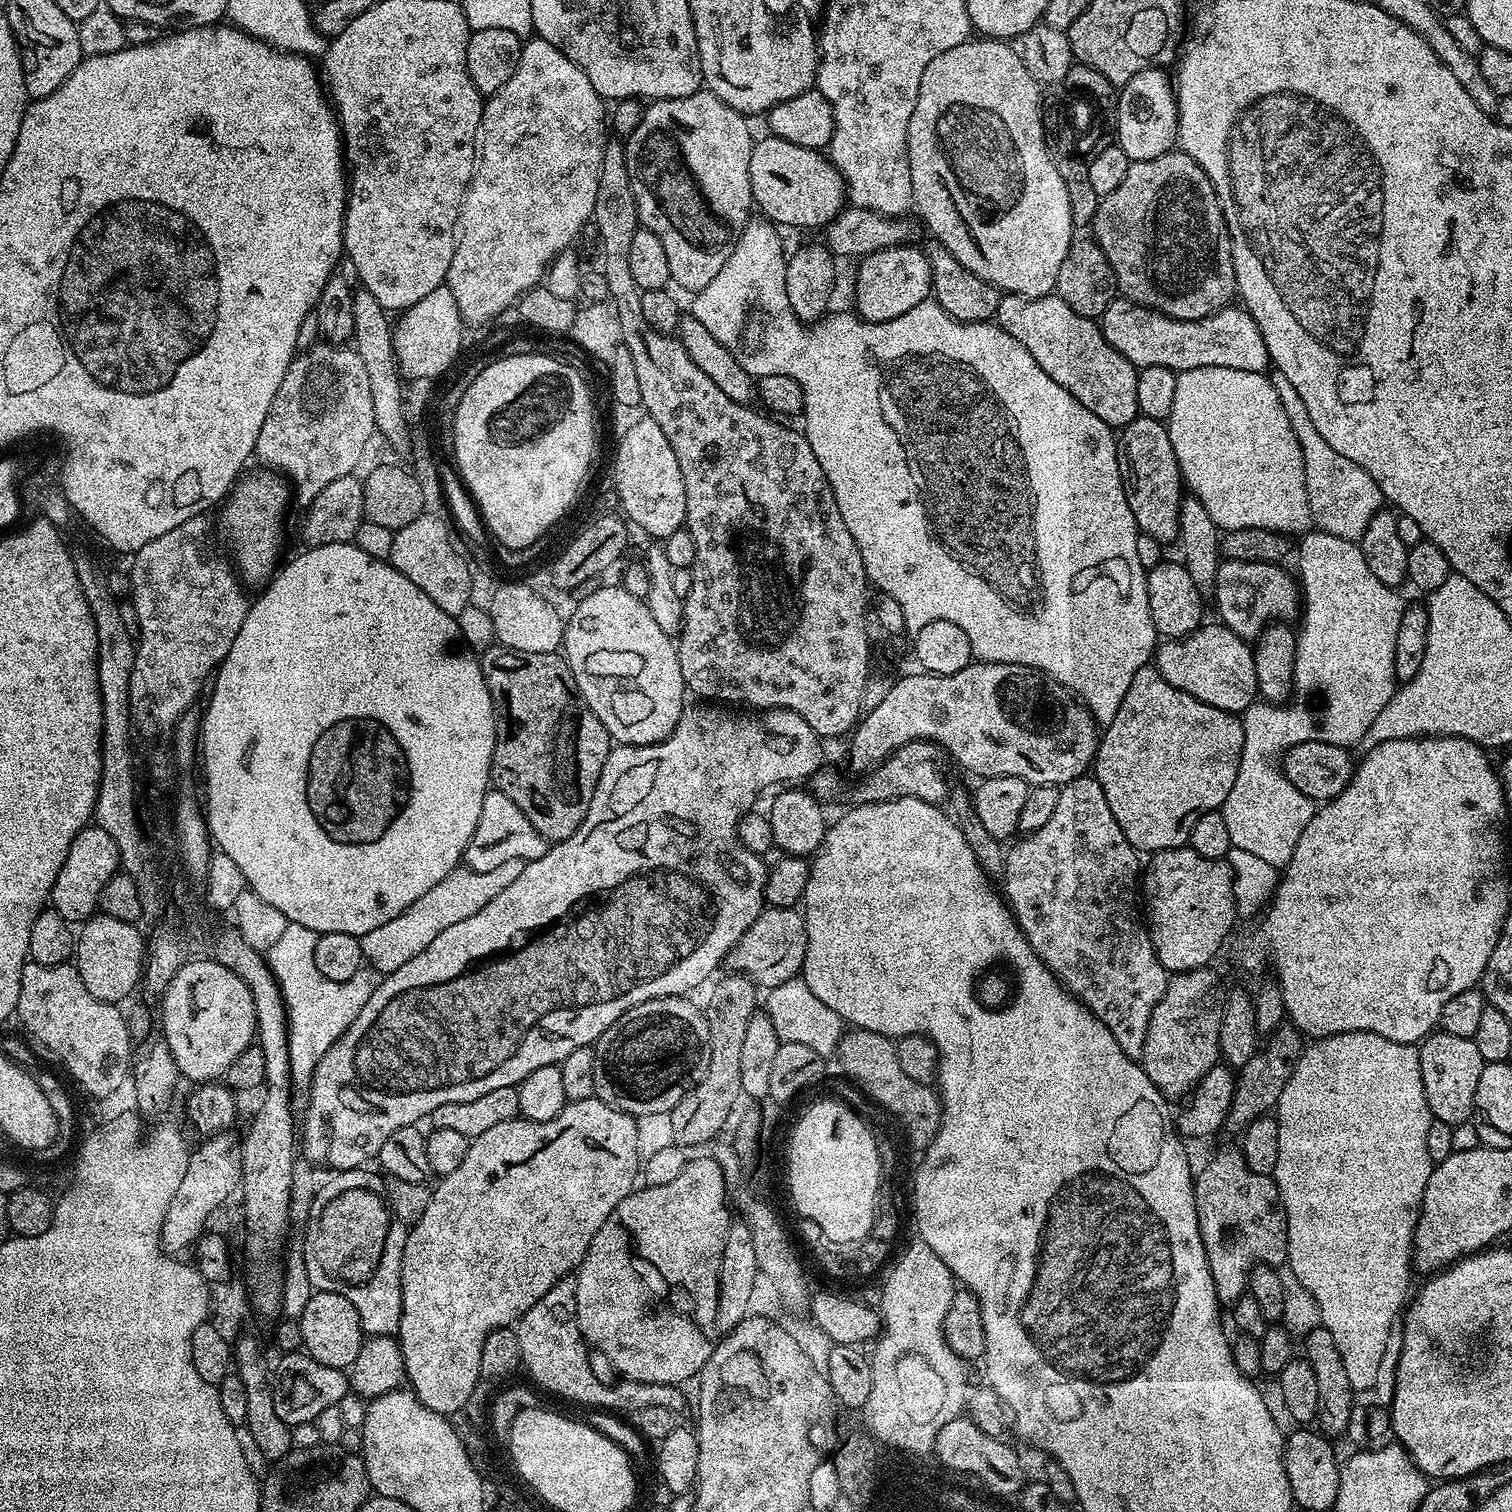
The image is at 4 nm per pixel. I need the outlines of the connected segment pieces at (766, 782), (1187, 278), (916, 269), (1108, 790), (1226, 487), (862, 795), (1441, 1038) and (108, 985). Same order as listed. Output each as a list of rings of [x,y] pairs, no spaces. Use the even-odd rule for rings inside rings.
[[[708,702],[697,704],[700,704],[697,708],[692,708],[692,706],[685,707],[668,739],[659,740],[656,744],[620,744],[613,747],[612,753],[606,758],[606,766],[602,766],[602,774],[598,778],[598,786],[594,790],[594,798],[590,802],[590,810],[586,814],[582,826],[578,826],[578,830],[574,830],[574,834],[570,834],[567,842],[559,845],[560,852],[550,850],[542,860],[527,861],[522,874],[518,878],[514,878],[514,882],[510,886],[506,886],[506,890],[502,894],[498,894],[498,898],[494,902],[482,906],[482,910],[478,910],[478,914],[470,914],[470,918],[465,918],[464,921],[458,922],[455,926],[442,930],[442,934],[438,934],[438,938],[434,938],[434,942],[430,942],[430,946],[426,946],[426,950],[422,950],[422,954],[418,954],[418,958],[410,958],[410,962],[406,962],[406,966],[387,973],[381,979],[378,990],[374,990],[374,994],[370,994],[370,1002],[366,1002],[366,1006],[362,1006],[362,1010],[358,1013],[358,1018],[354,1018],[354,1022],[350,1022],[350,1026],[344,1031],[342,1038],[338,1038],[338,1042],[334,1042],[334,1046],[330,1046],[330,1050],[326,1050],[326,1054],[312,1071],[312,1082],[306,1089],[306,1095],[308,1095],[308,1117],[302,1120],[303,1159],[336,1172],[348,1172],[352,1168],[364,1168],[367,1165],[367,1160],[375,1161],[379,1157],[382,1150],[382,1142],[386,1142],[386,1138],[390,1138],[390,1134],[394,1134],[394,1130],[402,1130],[403,1128],[419,1125],[421,1123],[419,1120],[423,1116],[424,1119],[431,1117],[432,1112],[438,1110],[438,1106],[446,1106],[446,1102],[474,1102],[474,1098],[482,1098],[482,1094],[490,1094],[490,1090],[498,1090],[501,1086],[516,1088],[527,1076],[534,1074],[534,1070],[538,1070],[542,1066],[550,1066],[551,1064],[559,1065],[560,1061],[566,1058],[566,1054],[570,1054],[570,1050],[578,1050],[579,1048],[595,1045],[597,1038],[607,1028],[614,1026],[614,1022],[618,1022],[618,1018],[622,1018],[622,1014],[626,1014],[626,1010],[630,1010],[642,1002],[653,1000],[659,996],[682,996],[691,993],[691,988],[698,987],[719,964],[723,965],[727,961],[729,950],[740,941],[742,934],[746,934],[746,930],[750,930],[750,926],[759,918],[766,907],[764,887],[768,877],[768,868],[764,864],[765,861],[762,857],[751,852],[740,841],[740,835],[736,828],[739,826],[742,817],[757,807],[756,795],[763,788],[773,787],[772,789],[775,789],[785,782],[804,782],[811,778],[815,772],[821,771],[823,764],[820,763],[824,760],[824,748],[820,745],[823,744],[821,736],[808,725],[806,718],[802,718],[785,708],[729,710],[727,707],[713,706]]]
[[[1182,151],[1131,161],[1122,186],[1101,199],[1090,232],[1110,262],[1119,295],[1133,304],[1153,308],[1175,320],[1201,320],[1229,307],[1237,295],[1228,227],[1216,191],[1194,158]]]
[[[908,247],[883,248],[872,252],[859,261],[860,269],[856,272],[856,308],[854,307],[854,312],[861,320],[868,320],[872,324],[881,324],[897,316],[898,310],[918,306],[932,296],[932,271],[930,270],[928,253],[923,247]]]
[[[1149,663],[1142,666],[1142,670],[1138,670],[1138,674],[1134,674],[1134,679],[1130,682],[1130,690],[1126,690],[1126,698],[1122,698],[1122,706],[1118,706],[1118,714],[1114,714],[1114,718],[1106,725],[1099,737],[1094,761],[1094,775],[1096,781],[1102,786],[1102,794],[1106,794],[1106,806],[1110,806],[1110,814],[1114,814],[1114,822],[1118,822],[1118,826],[1122,826],[1122,834],[1126,834],[1126,838],[1133,848],[1141,853],[1151,854],[1167,848],[1185,847],[1188,844],[1188,835],[1194,822],[1198,822],[1198,818],[1202,818],[1202,814],[1223,809],[1226,798],[1230,794],[1230,786],[1234,786],[1234,778],[1238,778],[1238,766],[1243,749],[1244,722],[1237,713],[1218,710],[1214,706],[1170,686],[1170,682],[1166,682],[1166,678],[1162,678],[1162,674]]]
[[[1202,366],[1198,370],[1176,373],[1176,381],[1178,386],[1174,390],[1174,407],[1171,408],[1166,421],[1170,446],[1174,446],[1174,458],[1178,458],[1180,474],[1187,491],[1196,496],[1198,502],[1202,502],[1202,506],[1206,506],[1206,511],[1210,514],[1210,518],[1214,518],[1217,529],[1227,533],[1234,530],[1245,530],[1247,527],[1257,527],[1261,530],[1283,533],[1288,538],[1296,538],[1307,533],[1313,527],[1313,520],[1310,502],[1307,501],[1302,446],[1299,445],[1298,438],[1291,429],[1286,411],[1282,410],[1278,391],[1271,384],[1269,377],[1264,372],[1234,370],[1230,366]]]
[[[915,740],[906,746],[897,748],[881,764],[876,765],[871,774],[856,788],[856,800],[862,804],[873,804],[875,800],[897,800],[898,798],[922,798],[922,802],[939,805],[940,799],[950,792],[948,780],[944,777],[944,760],[941,749],[931,740]]]
[[[1436,1030],[1424,1037],[1419,1050],[1422,1086],[1433,1117],[1453,1126],[1471,1121],[1478,1078],[1486,1063],[1482,1054],[1478,1054],[1475,1039],[1458,1038],[1458,1034]]]
[[[103,914],[91,916],[79,925],[74,953],[74,967],[82,978],[82,986],[107,1004],[119,1005],[136,987],[141,987],[146,967],[146,940],[134,924]]]

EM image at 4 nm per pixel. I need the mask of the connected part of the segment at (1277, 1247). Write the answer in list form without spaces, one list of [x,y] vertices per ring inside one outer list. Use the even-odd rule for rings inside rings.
[[[1232,1148],[1218,1153],[1201,1172],[1199,1169],[1195,1173],[1194,1187],[1198,1230],[1202,1234],[1202,1246],[1206,1250],[1210,1274],[1214,1278],[1216,1299],[1221,1305],[1231,1306],[1248,1292],[1248,1277],[1257,1266],[1280,1266],[1287,1261],[1288,1227],[1284,1203],[1275,1179],[1254,1174],[1254,1170],[1246,1166],[1243,1151],[1236,1149],[1235,1152]]]

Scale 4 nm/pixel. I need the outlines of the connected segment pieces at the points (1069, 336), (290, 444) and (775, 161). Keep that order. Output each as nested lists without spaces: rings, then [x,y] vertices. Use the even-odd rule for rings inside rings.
[[[1004,294],[1000,297],[994,320],[1030,350],[1030,358],[1034,358],[1062,390],[1074,394],[1090,414],[1098,414],[1109,428],[1119,430],[1136,419],[1138,370],[1106,342],[1103,330],[1093,317],[1070,310],[1066,301],[1055,294],[1042,298]]]
[[[317,342],[312,347],[293,356],[286,370],[286,378],[282,378],[282,386],[278,386],[278,394],[274,394],[274,402],[270,402],[270,414],[266,414],[266,422],[262,422],[262,430],[258,430],[258,442],[254,453],[255,459],[261,460],[263,467],[286,474],[294,485],[294,492],[310,502],[334,478],[353,475],[360,464],[360,455],[368,444],[368,439],[376,432],[374,418],[374,402],[370,399],[370,377],[366,374],[366,366],[356,353],[355,347]]]
[[[771,134],[765,140],[757,139],[752,145],[750,154],[750,190],[752,203],[761,208],[763,215],[773,225],[785,224],[788,228],[820,228],[823,229],[833,218],[843,212],[846,207],[846,181],[844,175],[832,164],[831,159],[823,151],[794,146],[794,142],[786,142]]]

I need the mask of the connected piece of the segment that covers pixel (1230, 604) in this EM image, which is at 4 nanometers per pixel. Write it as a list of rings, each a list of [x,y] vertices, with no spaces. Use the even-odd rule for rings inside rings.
[[[1225,559],[1220,565],[1216,575],[1216,591],[1214,601],[1216,608],[1220,611],[1219,619],[1227,628],[1234,630],[1243,640],[1255,641],[1260,632],[1273,622],[1291,621],[1291,616],[1295,617],[1302,608],[1302,593],[1297,581],[1292,580],[1280,569],[1279,563],[1268,563],[1266,561],[1232,561]]]

